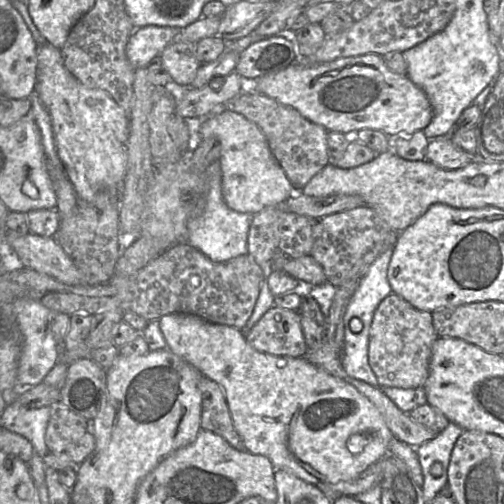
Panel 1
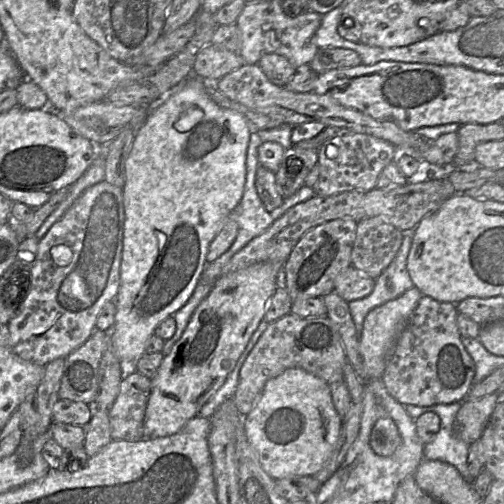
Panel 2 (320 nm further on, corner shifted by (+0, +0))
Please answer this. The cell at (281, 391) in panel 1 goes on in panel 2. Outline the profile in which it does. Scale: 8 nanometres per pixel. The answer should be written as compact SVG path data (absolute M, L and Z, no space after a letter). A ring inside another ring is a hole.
M290 368L270 379L254 408L243 418L250 445L256 451L264 471L274 480L295 476L314 476L331 456L340 435L342 418L334 407L329 385L315 375Z

